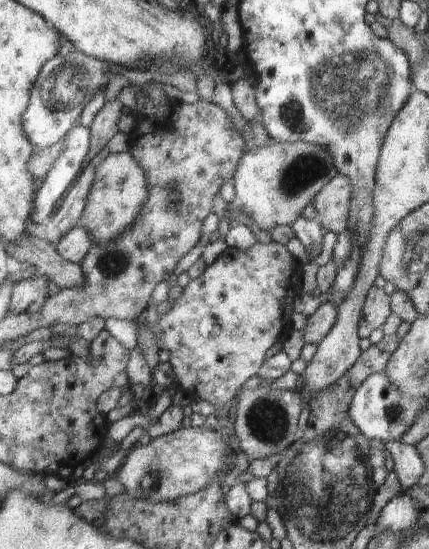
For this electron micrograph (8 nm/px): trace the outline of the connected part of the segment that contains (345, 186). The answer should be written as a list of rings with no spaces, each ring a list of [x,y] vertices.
[[[338,174],[314,197],[311,204],[316,209],[318,222],[324,231],[336,235],[348,229],[351,201],[351,181],[349,177]]]

